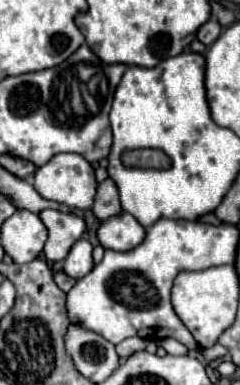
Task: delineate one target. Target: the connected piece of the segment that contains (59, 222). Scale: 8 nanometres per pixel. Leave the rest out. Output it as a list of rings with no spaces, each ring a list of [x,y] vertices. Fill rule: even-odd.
[[[42,210],[40,218],[48,228],[48,240],[44,246],[44,256],[50,262],[64,260],[68,256],[72,244],[80,240],[86,230],[86,224],[80,216],[72,212],[58,212],[58,210]]]

